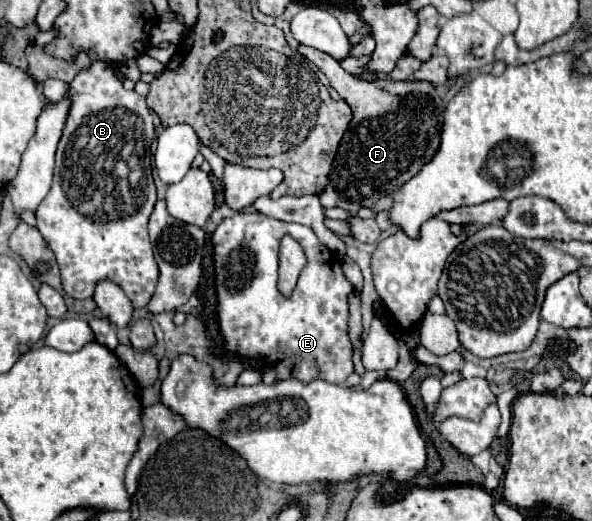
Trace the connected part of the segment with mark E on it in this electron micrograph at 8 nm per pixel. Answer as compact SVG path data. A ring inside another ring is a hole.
M237 212L235 216L223 220L213 232L213 248L219 298L219 326L225 338L225 348L231 352L239 352L247 358L267 356L267 360L277 370L277 380L297 378L301 382L309 382L315 378L323 378L331 384L345 384L347 376L353 372L353 348L347 336L347 296L353 292L353 286L345 278L341 262L317 240L315 232L303 224L277 222L275 218L261 212ZM285 234L293 236L307 256L307 266L301 270L291 298L285 298L277 288L277 252L279 242Z

